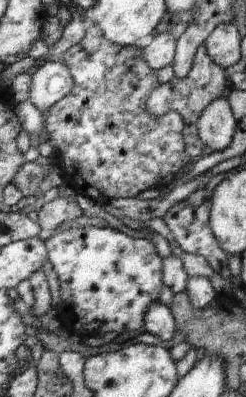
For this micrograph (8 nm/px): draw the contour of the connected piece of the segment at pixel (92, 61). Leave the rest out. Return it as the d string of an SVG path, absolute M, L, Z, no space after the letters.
M89 23L86 29L86 35L80 43L76 43L65 51L61 55L61 62L70 69L70 75L74 79L74 87L72 91L66 97L63 97L61 100L58 100L54 105L51 105L44 113L44 134L49 141L49 148L54 149L56 152L55 155L60 155L60 161L62 165L66 165L66 171L72 171L74 179L80 183L80 191L77 191L77 194L84 193L84 189L92 187L100 193L104 193L106 197L114 197L114 199L120 198L136 198L139 193L146 191L146 189L152 189L152 187L168 187L175 180L176 173L180 171L183 167L186 167L189 163L192 163L192 159L186 155L186 149L183 142L183 119L176 113L176 111L170 111L160 117L156 115L150 115L146 111L146 101L150 97L150 93L154 91L155 87L158 87L161 83L158 81L158 73L154 71L147 63L142 59L142 50L144 46L139 45L130 45L130 46L120 46L110 43L102 30L98 25L94 23Z

